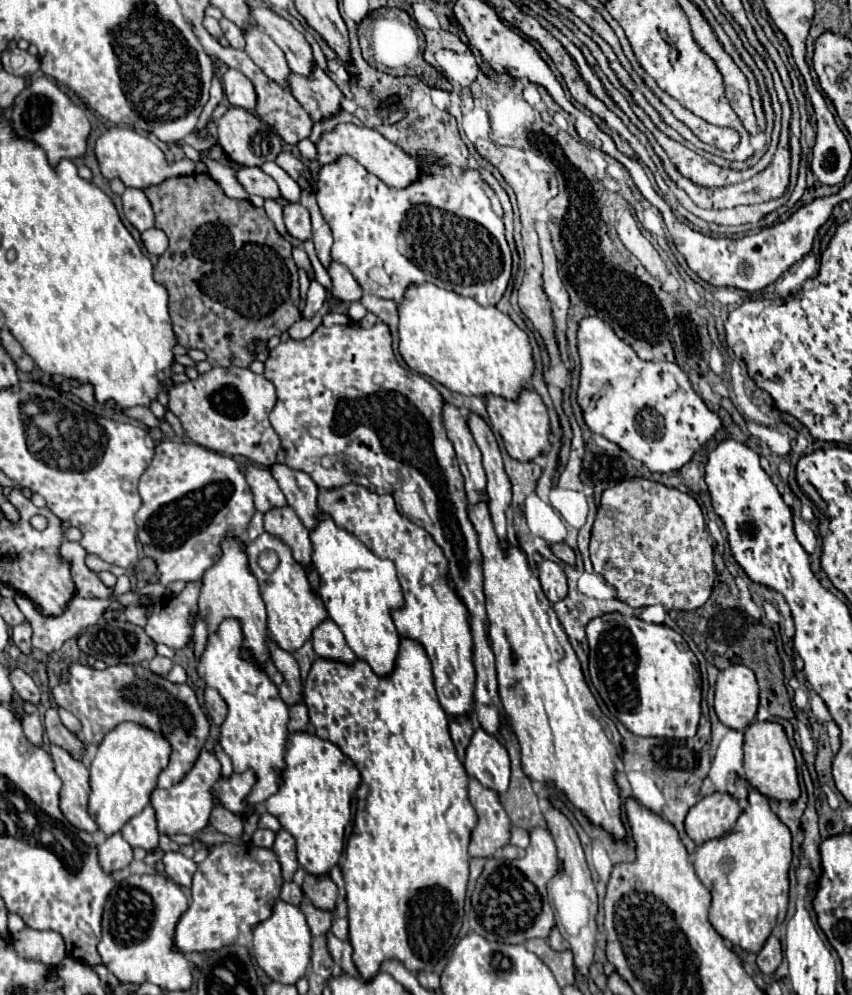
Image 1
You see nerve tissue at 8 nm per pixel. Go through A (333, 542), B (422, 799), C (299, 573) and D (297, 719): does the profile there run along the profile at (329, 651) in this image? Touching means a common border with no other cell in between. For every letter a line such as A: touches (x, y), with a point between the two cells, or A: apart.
A: touches (344, 636)
B: touches (336, 659)
C: touches (317, 625)
D: apart

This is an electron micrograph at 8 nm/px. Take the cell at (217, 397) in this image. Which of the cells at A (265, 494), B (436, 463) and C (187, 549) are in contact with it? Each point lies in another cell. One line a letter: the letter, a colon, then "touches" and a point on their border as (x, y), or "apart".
A: touches (260, 465)
B: touches (272, 407)
C: touches (209, 449)

